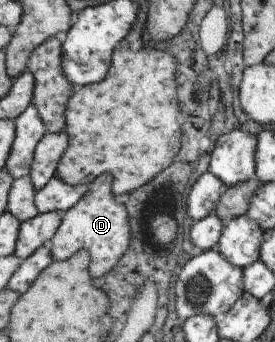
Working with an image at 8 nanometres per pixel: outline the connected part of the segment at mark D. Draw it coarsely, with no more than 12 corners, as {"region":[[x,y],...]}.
{"region":[[100,174],[61,213],[52,260],[83,249],[91,278],[131,247],[128,211]]}

